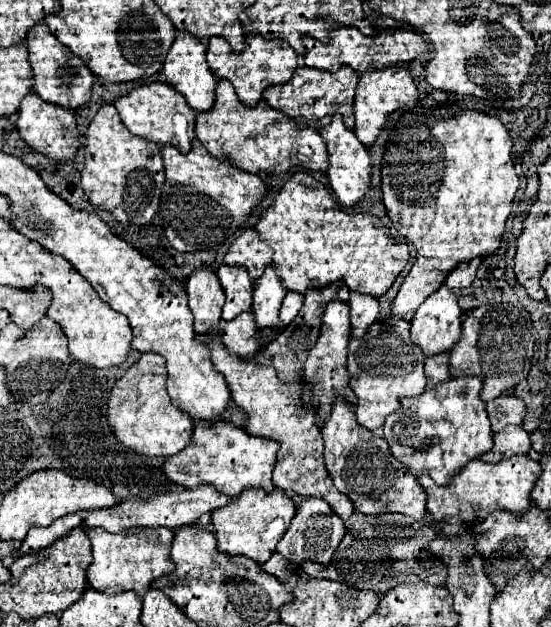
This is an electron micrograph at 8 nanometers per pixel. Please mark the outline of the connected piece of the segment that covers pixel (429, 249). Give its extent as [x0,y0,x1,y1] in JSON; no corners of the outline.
[382,109,520,315]

